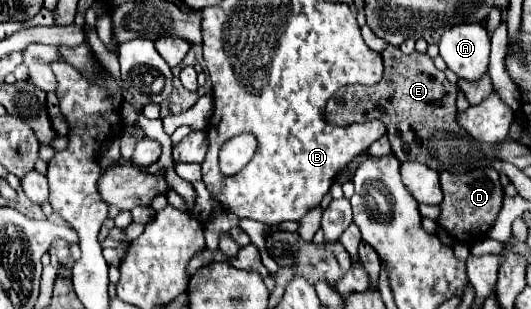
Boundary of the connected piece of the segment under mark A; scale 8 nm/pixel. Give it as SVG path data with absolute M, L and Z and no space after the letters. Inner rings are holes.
M463 23L443 33L439 55L459 79L479 81L487 73L489 47L489 35L479 23Z

